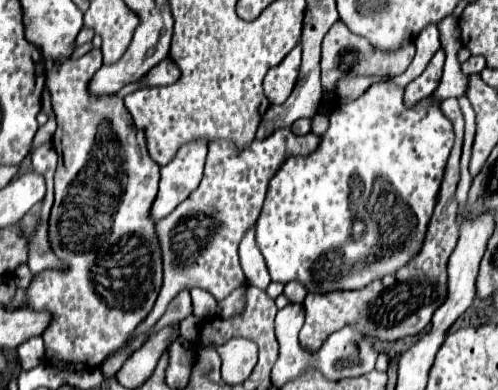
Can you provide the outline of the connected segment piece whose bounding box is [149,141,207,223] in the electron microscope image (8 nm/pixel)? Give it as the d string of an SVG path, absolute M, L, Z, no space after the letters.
M195 141L183 145L179 149L179 155L175 155L171 163L161 167L161 171L169 173L161 173L159 193L149 211L153 223L159 223L159 219L167 217L181 201L185 201L191 195L191 191L195 191L203 175L205 157L207 157L207 141Z

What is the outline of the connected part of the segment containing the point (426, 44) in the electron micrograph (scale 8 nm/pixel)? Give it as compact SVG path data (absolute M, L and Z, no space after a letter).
M437 25L425 27L419 33L419 37L415 39L415 45L417 45L417 53L415 53L415 59L411 61L411 65L407 67L407 71L391 77L389 83L395 83L397 87L407 87L413 79L417 79L417 75L423 73L423 69L427 67L427 63L431 61L435 51L441 47L441 35L439 35Z

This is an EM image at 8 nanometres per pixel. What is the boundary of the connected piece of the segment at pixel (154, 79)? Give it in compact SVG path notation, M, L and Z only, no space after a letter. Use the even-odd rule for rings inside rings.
M169 59L161 61L155 69L151 69L143 79L143 87L157 87L157 85L169 85L169 83L175 83L179 79L179 73L177 73L177 65Z

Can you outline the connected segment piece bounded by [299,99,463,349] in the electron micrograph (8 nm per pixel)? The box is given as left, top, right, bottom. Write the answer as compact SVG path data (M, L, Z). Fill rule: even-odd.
M443 99L441 111L447 115L455 127L455 145L451 149L443 183L439 191L439 199L435 205L435 213L431 217L427 237L423 243L423 249L411 263L407 263L395 275L387 275L375 283L369 283L363 289L355 291L333 291L325 295L313 295L309 293L303 301L307 309L305 325L299 333L299 341L309 347L317 349L327 339L329 333L339 331L343 327L353 327L359 333L367 337L407 337L407 335L419 335L429 323L435 313L435 309L445 301L447 295L447 259L451 251L457 245L459 237L459 225L457 225L457 201L453 197L457 181L459 181L459 157L461 157L461 145L463 145L463 115L457 105L457 99Z

